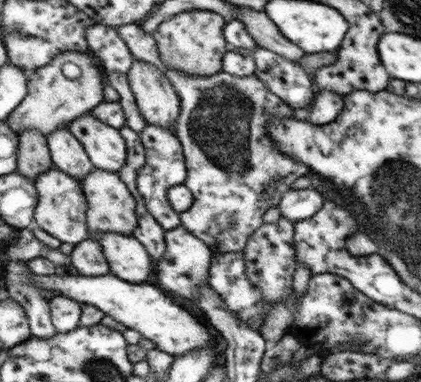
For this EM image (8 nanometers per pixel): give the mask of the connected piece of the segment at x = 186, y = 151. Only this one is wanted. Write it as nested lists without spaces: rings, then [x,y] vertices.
[[[140,23],[119,25],[115,27],[115,30],[126,42],[126,45],[129,47],[134,59],[141,60],[142,62],[154,63],[158,70],[166,73],[170,83],[173,85],[173,88],[176,90],[176,93],[180,98],[181,110],[177,122],[175,123],[175,134],[181,143],[183,156],[185,157],[185,166],[187,169],[187,176],[183,184],[193,193],[194,198],[191,208],[179,215],[182,227],[186,228],[186,231],[192,233],[201,241],[204,241],[204,243],[210,247],[210,251],[213,255],[222,255],[230,252],[243,252],[250,235],[263,225],[262,216],[264,216],[269,209],[279,207],[282,194],[292,189],[292,183],[294,183],[298,177],[304,176],[306,173],[309,174],[309,167],[307,165],[304,165],[301,161],[295,161],[295,159],[292,159],[289,155],[285,155],[285,153],[281,153],[281,151],[273,145],[273,141],[271,141],[269,133],[267,133],[267,129],[265,129],[268,120],[273,120],[274,118],[292,118],[294,109],[292,109],[289,105],[286,105],[277,95],[274,95],[274,93],[272,93],[264,85],[264,83],[255,76],[254,73],[252,75],[247,75],[246,77],[236,77],[226,73],[225,71],[220,71],[214,75],[204,77],[186,75],[185,73],[181,73],[180,69],[174,69],[173,67],[169,67],[169,65],[163,65],[153,34],[145,33],[145,31],[141,28]]]

